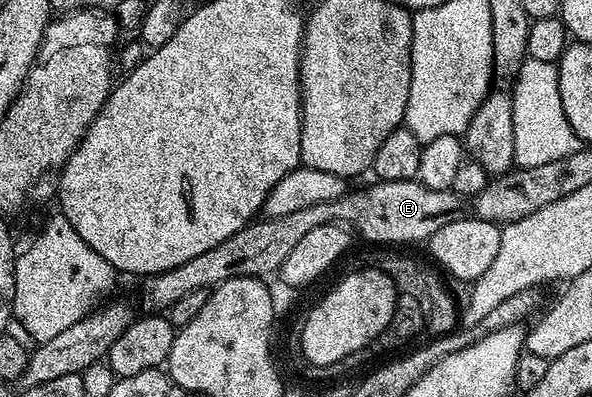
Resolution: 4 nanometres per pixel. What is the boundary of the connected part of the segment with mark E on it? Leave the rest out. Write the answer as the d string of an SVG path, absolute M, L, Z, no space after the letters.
M418 179L405 181L375 181L372 187L360 191L348 190L337 201L325 201L325 205L312 205L272 219L256 218L242 227L233 237L225 237L221 245L213 245L206 253L200 253L168 271L148 275L139 287L139 303L147 313L170 312L173 301L193 293L193 289L214 289L233 277L263 279L274 276L281 269L285 257L294 249L305 233L317 229L317 225L340 222L356 236L371 243L419 243L430 240L441 225L449 219L460 218L464 200L454 191L429 189Z

